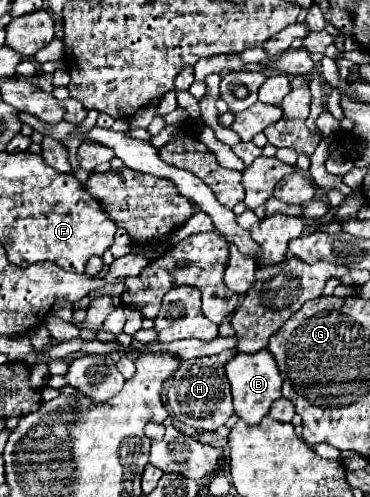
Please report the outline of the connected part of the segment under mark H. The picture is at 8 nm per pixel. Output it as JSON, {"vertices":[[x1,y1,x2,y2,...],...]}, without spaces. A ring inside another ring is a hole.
{"vertices":[[225,349,219,355,189,359,179,365,179,369,173,373,169,381,167,405,181,423,199,431,215,431,217,427,225,425,225,421,233,415,231,389,225,375,225,365,229,359,233,359,233,355,233,349]]}

